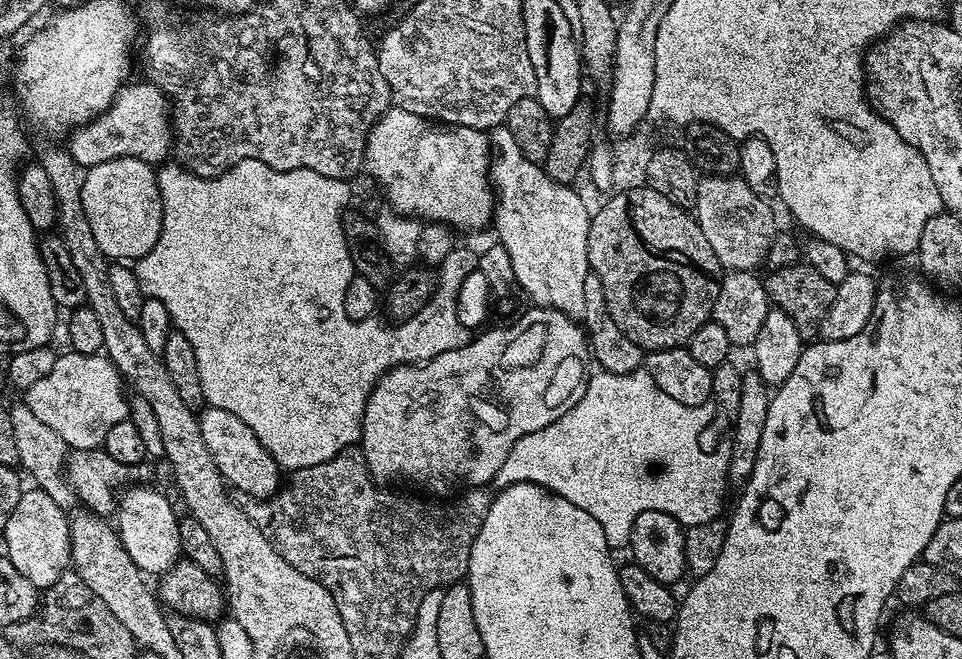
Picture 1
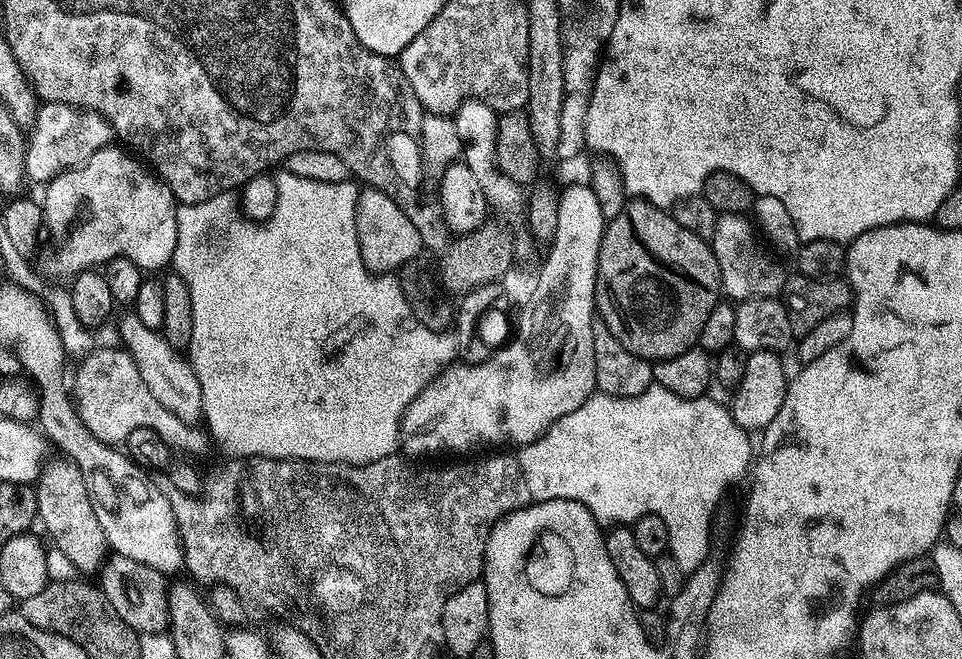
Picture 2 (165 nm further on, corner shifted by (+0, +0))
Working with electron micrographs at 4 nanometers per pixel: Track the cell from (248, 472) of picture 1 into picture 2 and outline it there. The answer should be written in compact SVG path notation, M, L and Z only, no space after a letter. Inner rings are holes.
M135 314L121 318L120 340L119 343L132 355L132 360L138 366L138 374L142 374L142 382L146 382L150 394L154 394L154 399L161 406L166 406L170 414L182 418L182 422L190 426L199 425L204 415L202 394L198 378L187 359L177 349L169 346L163 334L157 329L145 326Z

